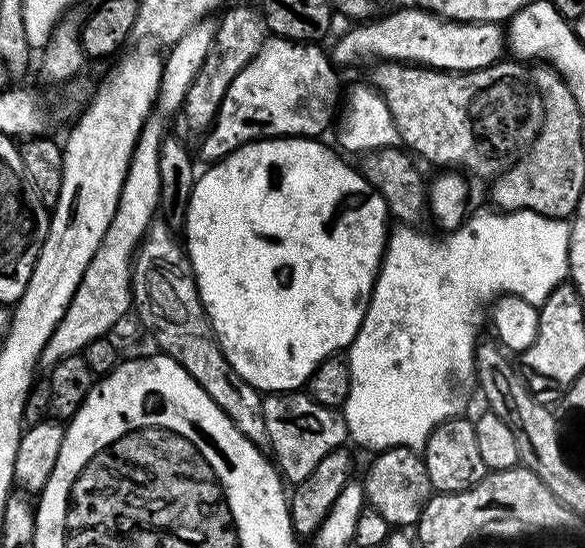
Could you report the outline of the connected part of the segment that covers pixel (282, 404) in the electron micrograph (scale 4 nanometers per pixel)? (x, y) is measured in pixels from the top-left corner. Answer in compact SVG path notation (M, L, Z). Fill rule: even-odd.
M308 393L266 394L261 400L261 413L266 423L267 447L273 450L275 466L293 485L301 483L322 457L327 457L331 449L342 446L347 439L344 418L334 408L316 403Z

